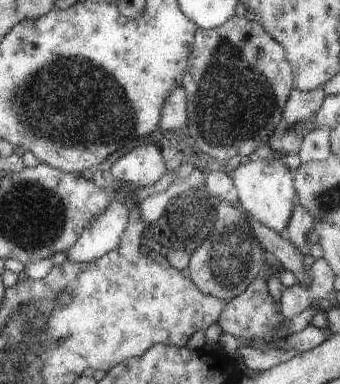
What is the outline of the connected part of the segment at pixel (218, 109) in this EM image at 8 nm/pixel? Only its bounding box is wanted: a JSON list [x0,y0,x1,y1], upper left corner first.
[181,16,296,159]

